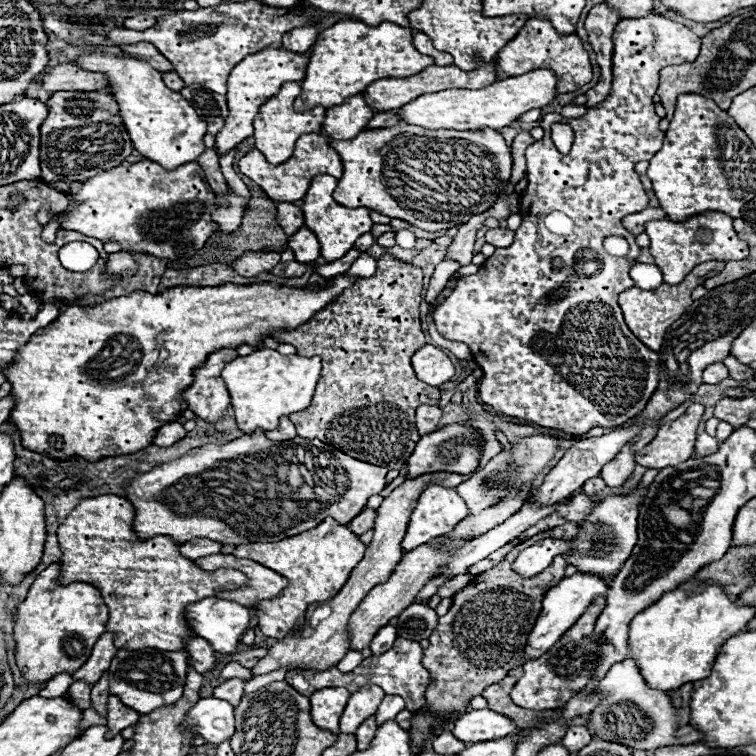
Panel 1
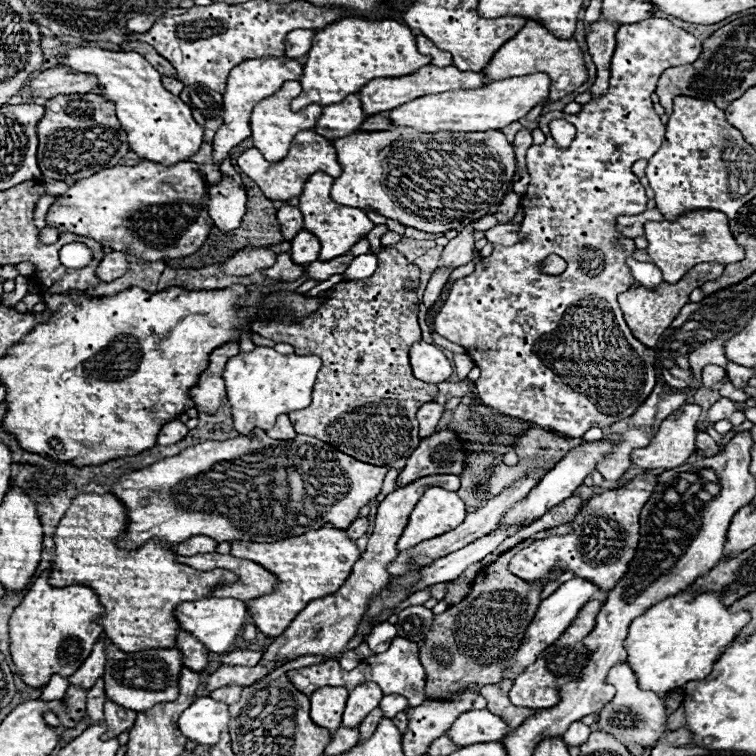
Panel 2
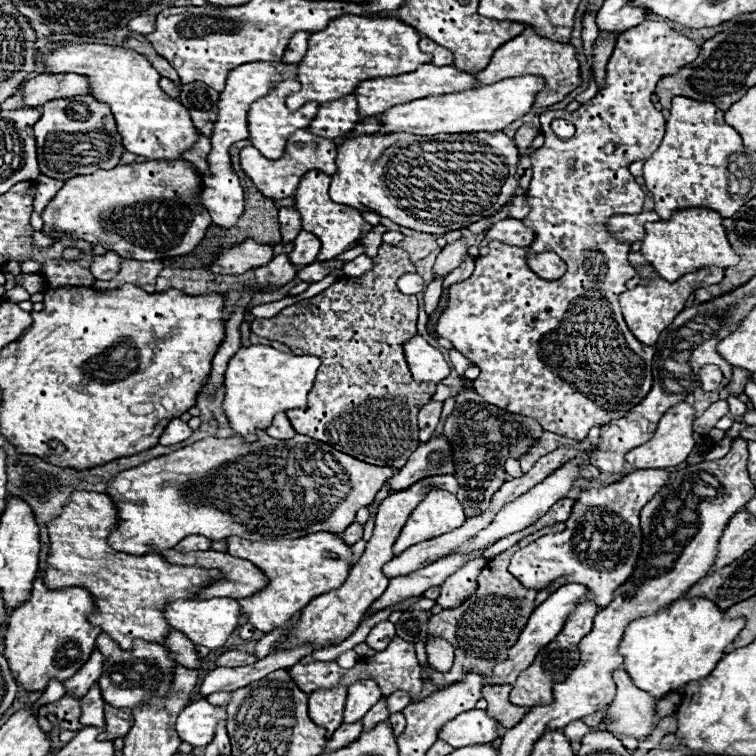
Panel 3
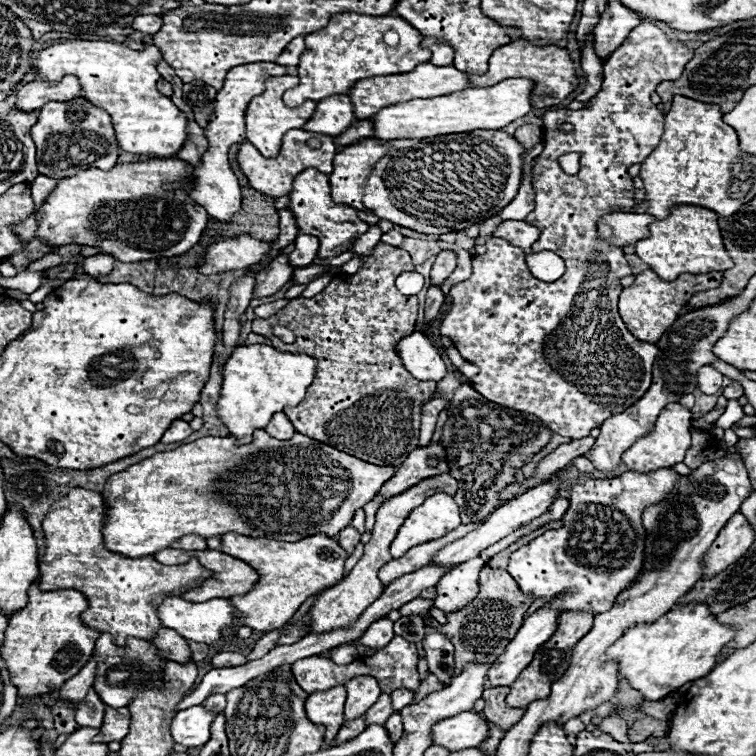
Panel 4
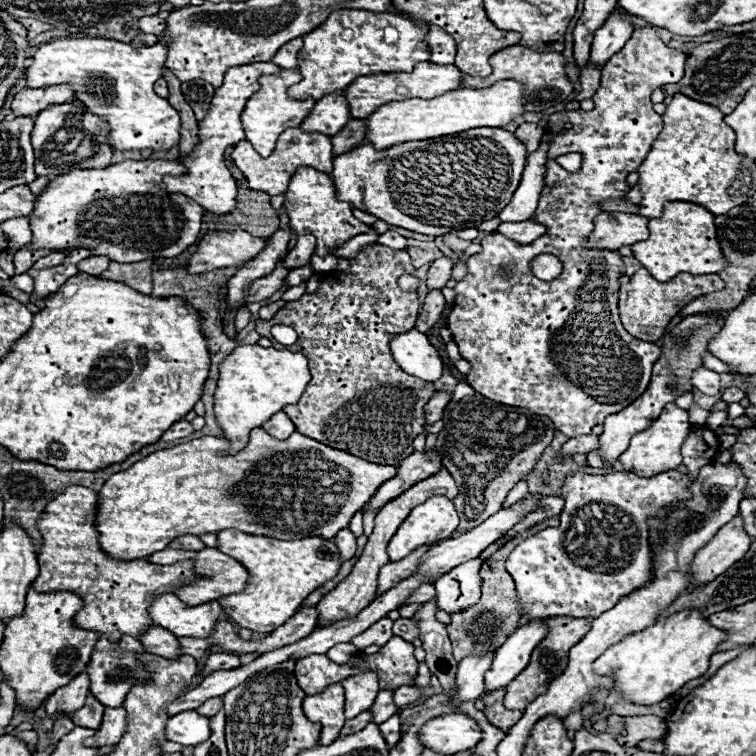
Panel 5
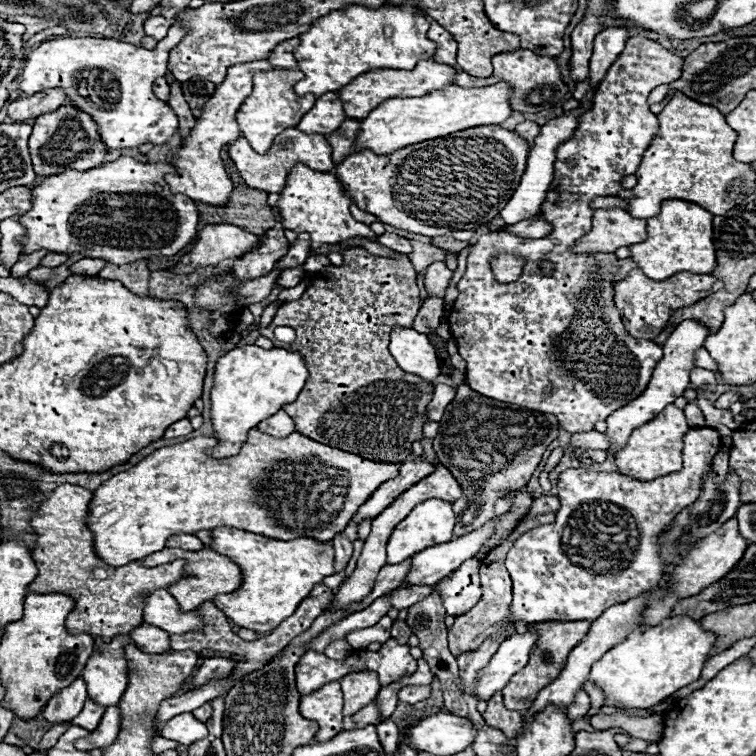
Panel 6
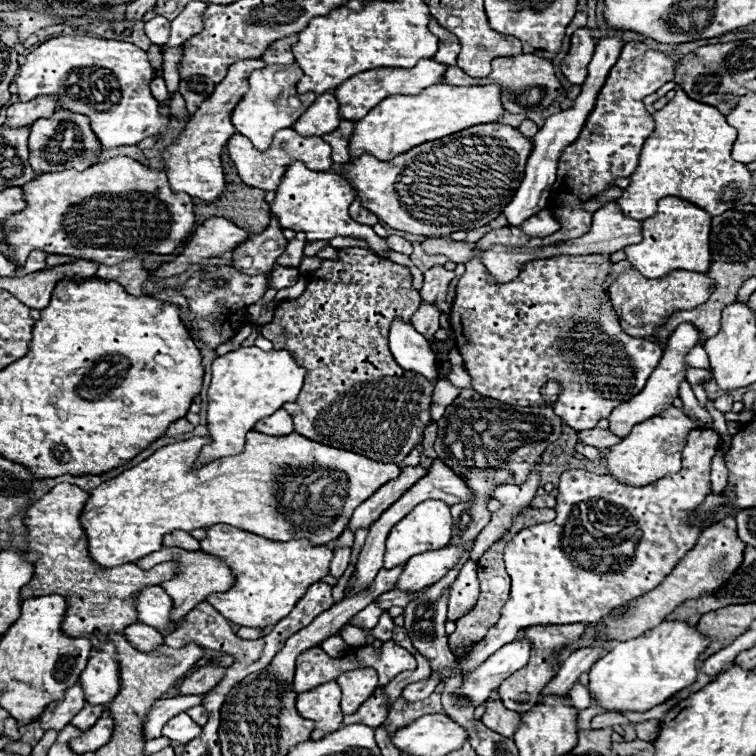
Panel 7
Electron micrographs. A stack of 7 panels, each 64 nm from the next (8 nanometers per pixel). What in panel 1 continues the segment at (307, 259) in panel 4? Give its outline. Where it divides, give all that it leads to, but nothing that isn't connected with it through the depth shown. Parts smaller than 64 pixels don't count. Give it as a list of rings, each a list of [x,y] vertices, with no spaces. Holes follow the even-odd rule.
[[[302,226],[296,234],[290,236],[288,246],[294,250],[296,260],[298,262],[314,262],[320,256],[320,244],[314,236],[314,232],[310,232],[306,226]]]

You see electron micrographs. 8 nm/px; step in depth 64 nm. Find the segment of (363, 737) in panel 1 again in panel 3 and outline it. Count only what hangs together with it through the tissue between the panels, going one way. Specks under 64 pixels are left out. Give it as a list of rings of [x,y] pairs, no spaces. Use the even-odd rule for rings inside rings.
[[[384,698],[376,704],[376,706],[372,706],[372,710],[368,710],[368,714],[362,718],[362,724],[364,724],[364,732],[368,732],[368,730],[372,730],[378,722],[382,722],[382,720],[386,720],[390,716],[390,712],[388,712],[388,708],[386,708],[386,702],[384,702]]]

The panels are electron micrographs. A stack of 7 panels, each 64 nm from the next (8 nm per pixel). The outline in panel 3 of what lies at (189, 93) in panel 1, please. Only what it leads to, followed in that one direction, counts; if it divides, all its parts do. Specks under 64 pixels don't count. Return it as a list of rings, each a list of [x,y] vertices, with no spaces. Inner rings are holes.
[[[202,82],[184,84],[178,100],[190,110],[196,128],[202,130],[206,124],[218,120],[220,94],[212,88],[208,88],[206,84],[202,84]]]

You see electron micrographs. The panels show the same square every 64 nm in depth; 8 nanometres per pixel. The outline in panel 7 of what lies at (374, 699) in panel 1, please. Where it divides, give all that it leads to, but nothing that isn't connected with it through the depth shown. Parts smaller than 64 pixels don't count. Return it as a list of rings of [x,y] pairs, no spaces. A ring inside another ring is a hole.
[[[360,668],[344,672],[336,678],[342,688],[342,712],[354,714],[364,700],[368,700],[378,688],[378,676],[374,668]]]

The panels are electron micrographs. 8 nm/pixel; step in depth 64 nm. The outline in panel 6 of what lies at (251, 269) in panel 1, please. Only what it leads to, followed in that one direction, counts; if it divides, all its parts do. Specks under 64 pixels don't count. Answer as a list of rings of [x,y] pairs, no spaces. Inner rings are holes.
[[[210,224],[194,242],[194,248],[182,256],[182,260],[170,268],[176,274],[190,274],[198,268],[216,266],[224,260],[238,260],[246,252],[260,246],[260,238],[232,224]]]

